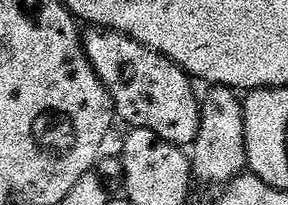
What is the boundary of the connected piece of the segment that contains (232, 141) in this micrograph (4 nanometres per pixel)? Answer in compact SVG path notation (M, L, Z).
M212 86L207 89L208 93L203 93L202 103L200 106L200 129L198 130L198 138L190 146L190 159L192 162L192 175L197 181L200 180L204 184L220 184L219 186L226 186L232 180L235 180L237 176L241 175L247 169L248 155L246 154L246 138L244 137L244 105L241 97L237 95L231 88L222 88L219 86Z

